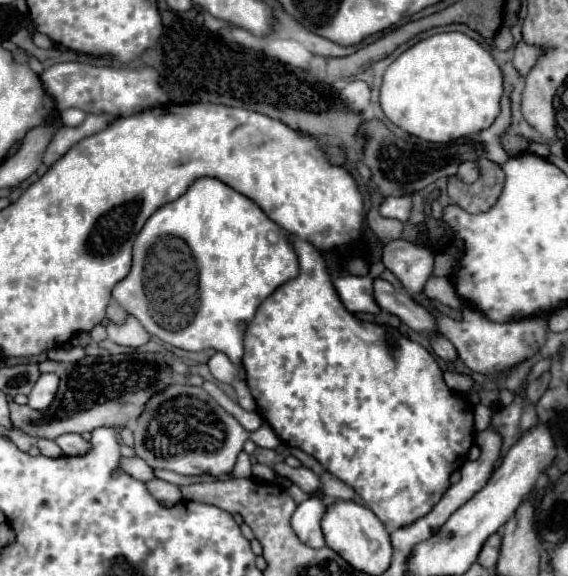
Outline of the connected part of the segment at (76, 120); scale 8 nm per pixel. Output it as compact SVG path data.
M68 109L68 111L62 113L62 121L64 121L68 127L78 127L84 119L86 119L86 113L80 111L80 109Z

